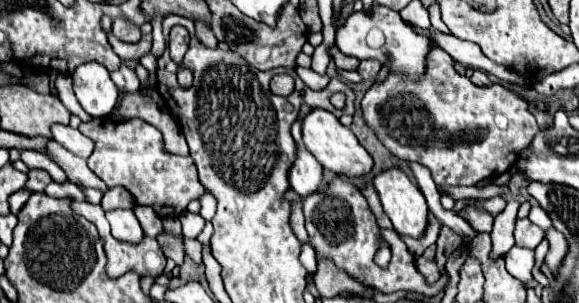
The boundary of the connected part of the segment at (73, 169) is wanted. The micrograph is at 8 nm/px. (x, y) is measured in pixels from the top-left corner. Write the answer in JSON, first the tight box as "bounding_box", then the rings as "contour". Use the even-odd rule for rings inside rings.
{"bounding_box":[47,140,107,190],"contour":[[[55,140],[49,142],[47,146],[47,156],[57,162],[63,172],[67,174],[69,182],[73,182],[79,188],[99,188],[99,190],[107,190],[107,186],[103,186],[103,182],[99,182],[99,178],[95,178],[95,174],[91,174],[87,162],[75,154],[71,154],[69,150],[65,150],[63,146],[59,146]]]}

